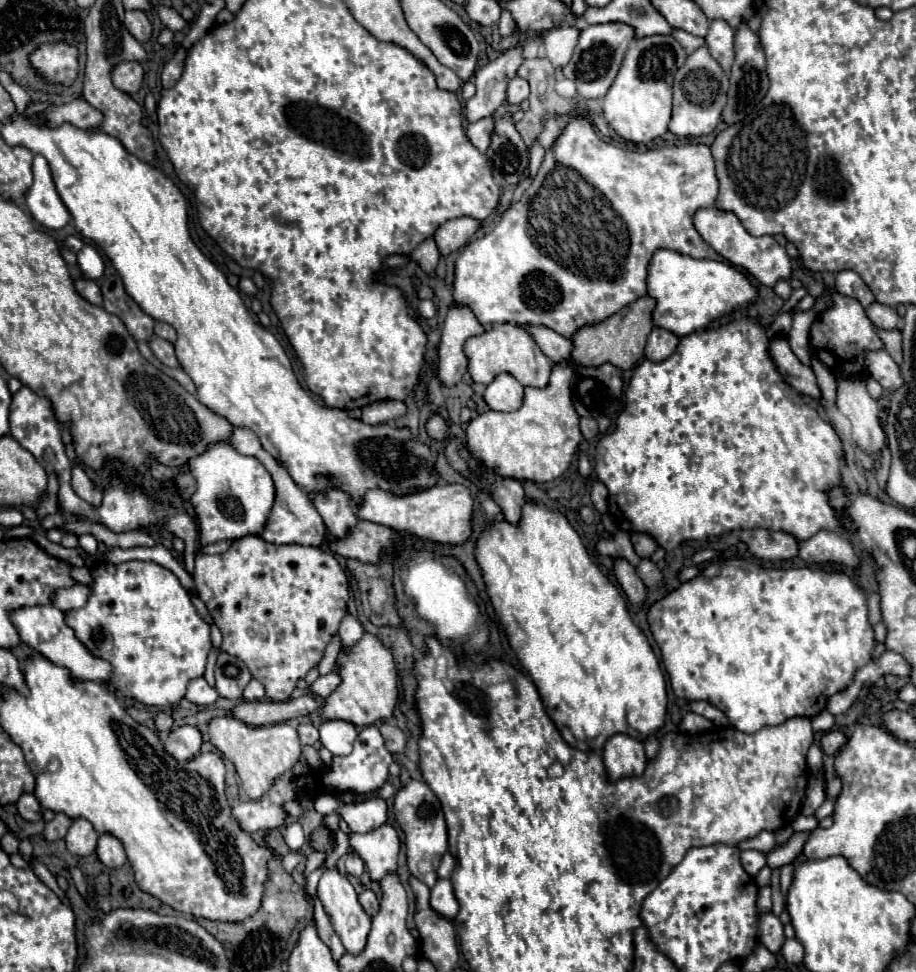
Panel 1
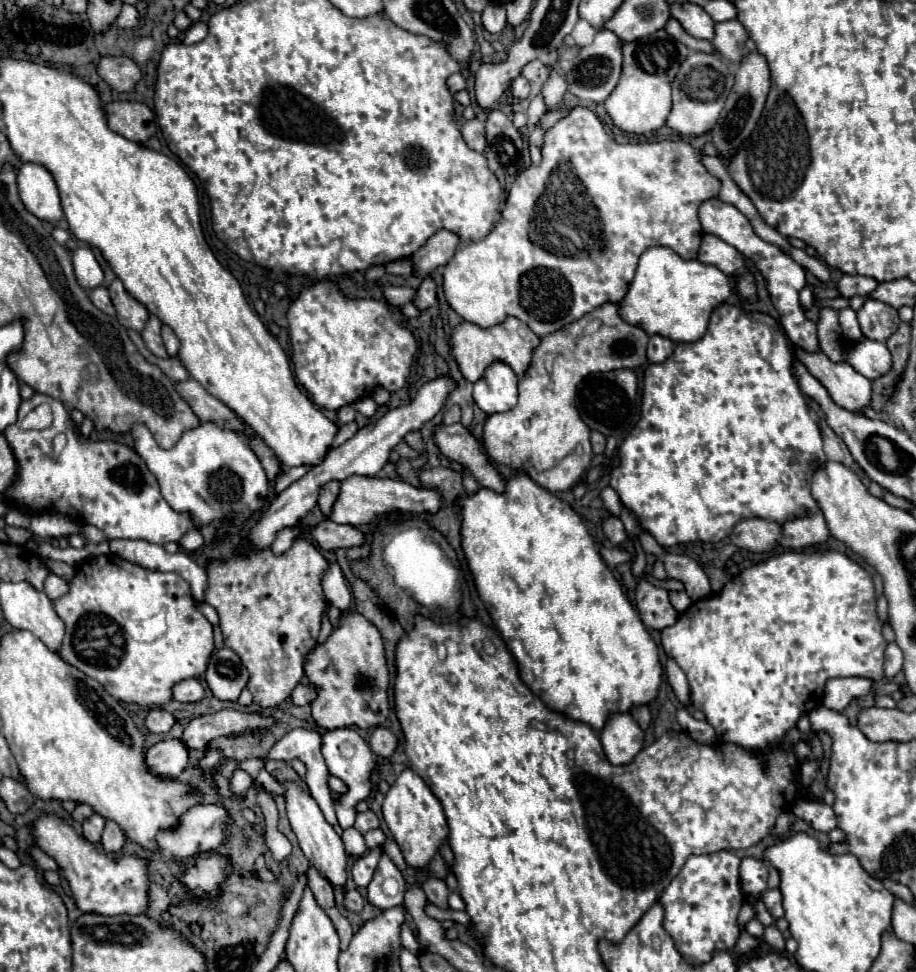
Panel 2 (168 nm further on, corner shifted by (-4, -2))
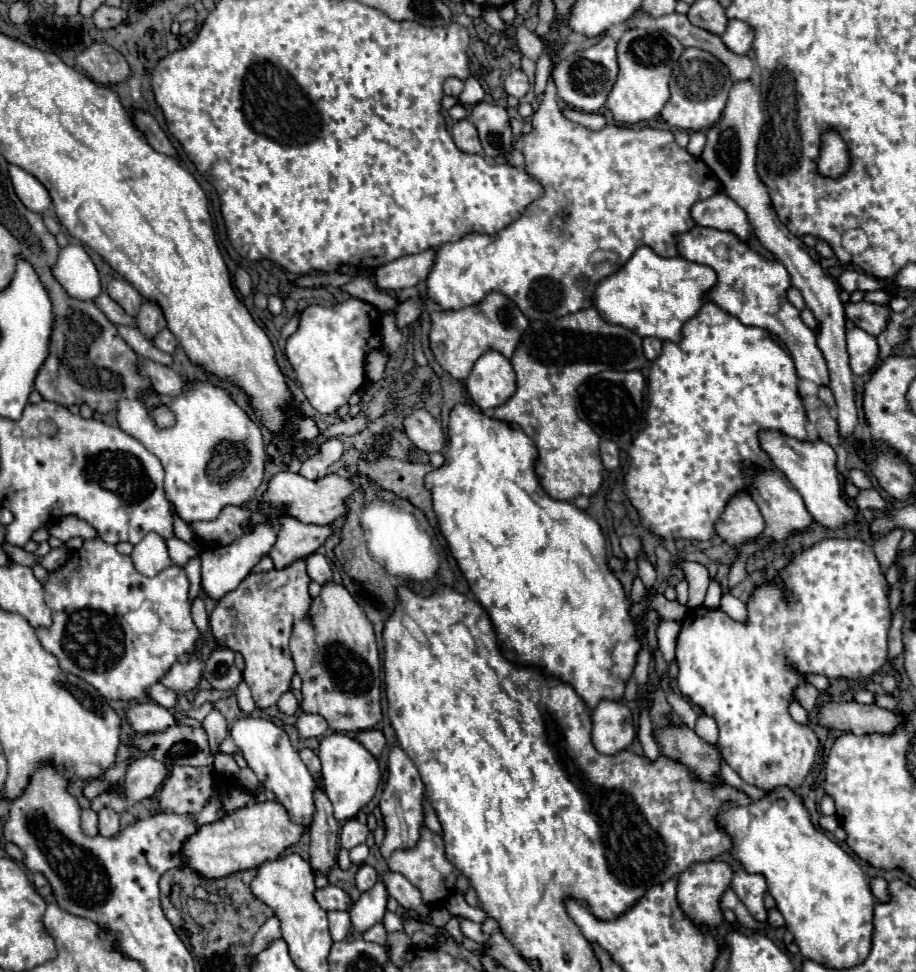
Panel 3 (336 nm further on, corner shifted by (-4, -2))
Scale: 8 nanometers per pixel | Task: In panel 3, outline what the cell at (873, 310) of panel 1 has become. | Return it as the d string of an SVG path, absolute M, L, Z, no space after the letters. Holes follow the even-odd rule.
M849 302L845 304L845 314L847 318L867 334L879 336L881 332L887 330L891 308L883 304L871 304L871 302Z

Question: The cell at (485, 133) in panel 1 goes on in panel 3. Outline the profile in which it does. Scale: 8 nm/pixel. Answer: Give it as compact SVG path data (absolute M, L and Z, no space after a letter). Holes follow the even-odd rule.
M469 120L455 122L451 128L451 134L453 134L453 140L459 150L463 150L467 154L481 154L483 152L479 136L477 136L477 128Z

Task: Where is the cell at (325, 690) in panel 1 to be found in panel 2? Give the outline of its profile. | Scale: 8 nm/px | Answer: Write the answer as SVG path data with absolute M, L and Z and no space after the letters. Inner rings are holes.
M299 684L299 686L291 692L291 702L293 702L295 706L305 706L305 704L309 704L315 696L317 696L317 692L315 692L311 686Z

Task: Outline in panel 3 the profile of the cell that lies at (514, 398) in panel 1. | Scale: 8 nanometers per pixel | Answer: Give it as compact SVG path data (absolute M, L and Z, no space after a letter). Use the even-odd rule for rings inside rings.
M495 350L485 352L465 380L465 388L473 404L491 414L515 394L515 372L511 362Z

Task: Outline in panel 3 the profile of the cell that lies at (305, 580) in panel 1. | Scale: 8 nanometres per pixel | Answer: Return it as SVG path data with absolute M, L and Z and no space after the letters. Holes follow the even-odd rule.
M299 558L293 564L277 570L269 570L269 572L251 572L235 590L227 592L221 600L217 600L213 612L211 612L211 632L215 636L215 640L221 646L227 646L235 652L239 652L245 660L245 670L243 670L243 678L247 682L247 686L251 688L253 700L257 704L257 708L269 708L275 706L277 700L291 688L291 678L295 676L295 664L293 658L289 656L289 648L287 648L287 640L291 636L291 628L295 618L303 618L307 616L309 608L311 608L311 596L309 596L309 582L311 578L307 576L307 568L305 568L305 560Z

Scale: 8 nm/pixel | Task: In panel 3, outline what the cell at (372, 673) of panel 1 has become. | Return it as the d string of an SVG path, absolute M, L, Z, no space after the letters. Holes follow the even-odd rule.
M331 582L321 588L309 614L293 626L291 654L303 680L303 712L321 714L335 732L361 732L381 722L381 660L373 626L345 586Z

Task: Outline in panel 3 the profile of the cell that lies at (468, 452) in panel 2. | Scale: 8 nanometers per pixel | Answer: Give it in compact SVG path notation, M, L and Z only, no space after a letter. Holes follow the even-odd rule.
M415 410L405 418L405 434L419 450L441 452L445 448L445 432L427 410Z

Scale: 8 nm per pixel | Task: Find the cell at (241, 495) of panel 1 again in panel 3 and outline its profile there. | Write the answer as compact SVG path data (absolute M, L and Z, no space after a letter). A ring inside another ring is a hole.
M189 382L185 386L185 392L177 396L175 400L169 396L153 396L149 400L119 400L117 410L119 428L139 440L151 454L155 454L163 468L165 468L165 496L175 506L181 520L187 524L201 522L201 520L215 520L221 510L229 506L241 506L245 504L255 490L261 486L263 470L265 470L265 448L259 426L231 400L231 396L217 386L211 386L207 382ZM157 404L167 404L175 416L177 422L173 428L157 428L153 426L149 418L149 408Z

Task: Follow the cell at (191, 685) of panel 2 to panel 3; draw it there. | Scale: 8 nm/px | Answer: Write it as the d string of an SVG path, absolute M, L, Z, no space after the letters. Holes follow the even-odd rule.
M157 682L149 688L149 698L153 698L157 704L165 706L165 708L173 708L179 702L179 692L167 688L165 684Z

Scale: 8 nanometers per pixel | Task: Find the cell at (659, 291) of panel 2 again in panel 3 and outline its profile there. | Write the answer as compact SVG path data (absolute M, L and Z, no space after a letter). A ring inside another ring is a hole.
M641 246L631 260L613 276L599 282L595 290L595 308L603 312L605 320L631 328L641 338L655 336L659 340L681 340L687 320L697 316L705 294L717 284L715 270L689 260L663 258L651 248Z

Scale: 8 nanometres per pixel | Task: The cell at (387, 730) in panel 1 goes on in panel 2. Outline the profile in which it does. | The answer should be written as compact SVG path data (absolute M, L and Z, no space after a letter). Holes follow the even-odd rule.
M379 726L379 728L373 730L373 734L369 738L369 746L377 756L389 758L397 748L397 738L395 738L395 734L391 730Z

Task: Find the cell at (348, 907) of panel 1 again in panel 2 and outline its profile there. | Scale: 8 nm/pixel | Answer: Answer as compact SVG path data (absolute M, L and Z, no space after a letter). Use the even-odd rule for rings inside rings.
M283 782L285 786L285 810L287 810L287 818L289 818L289 824L293 828L293 832L297 834L297 840L299 840L299 846L303 850L303 854L309 858L309 862L323 874L327 876L327 880L333 884L333 886L339 886L343 888L345 886L345 880L347 880L347 874L345 874L345 862L347 862L347 854L345 854L345 848L343 848L343 840L337 836L337 832L333 830L333 826L325 820L323 812L319 810L315 798L309 794L309 790L303 790L297 782Z

